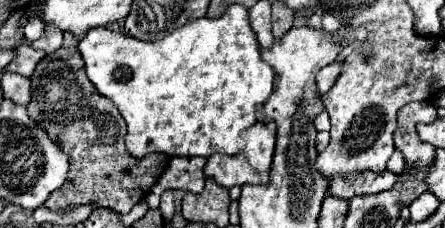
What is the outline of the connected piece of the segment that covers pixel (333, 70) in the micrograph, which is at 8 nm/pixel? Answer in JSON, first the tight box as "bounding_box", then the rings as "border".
{"bounding_box":[317,60,343,94],"border":[[[335,60],[329,66],[325,66],[325,68],[319,70],[319,74],[317,74],[317,90],[321,94],[325,94],[337,82],[337,78],[341,74],[341,68],[343,68],[343,62],[341,60]]]}

